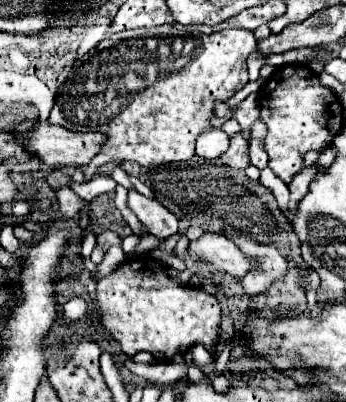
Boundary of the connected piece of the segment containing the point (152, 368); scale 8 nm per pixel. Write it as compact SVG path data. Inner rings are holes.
M130 362L132 372L138 376L144 376L148 382L156 386L166 386L172 382L178 382L186 378L186 364L174 364L174 362L160 362L160 364L134 364Z

